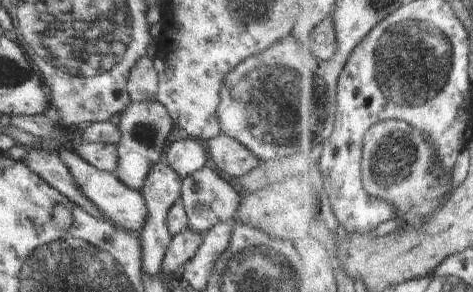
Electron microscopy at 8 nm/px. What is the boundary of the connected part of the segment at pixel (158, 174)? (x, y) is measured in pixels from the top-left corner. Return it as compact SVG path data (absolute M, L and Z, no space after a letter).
M156 163L140 189L148 216L143 229L139 232L142 253L142 267L150 276L160 275L163 271L162 261L169 247L172 236L168 230L168 211L177 203L181 203L182 177L168 164Z

